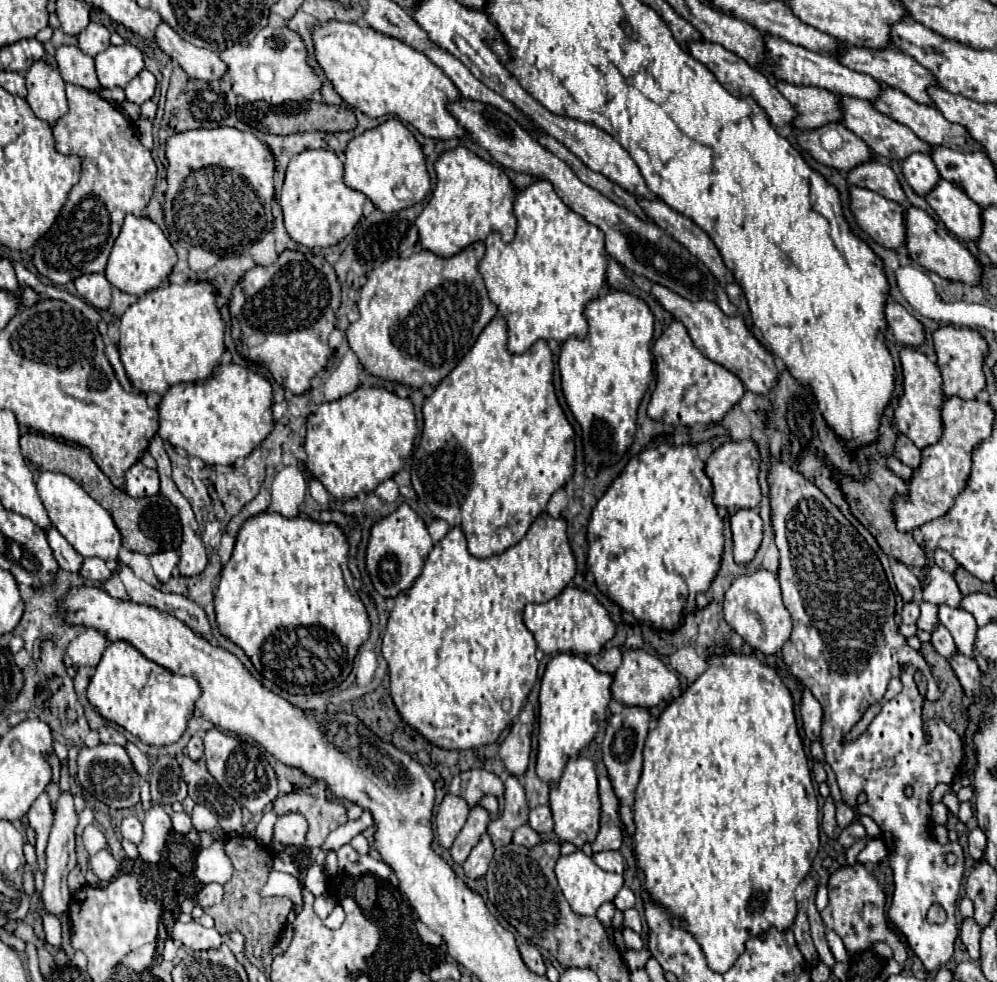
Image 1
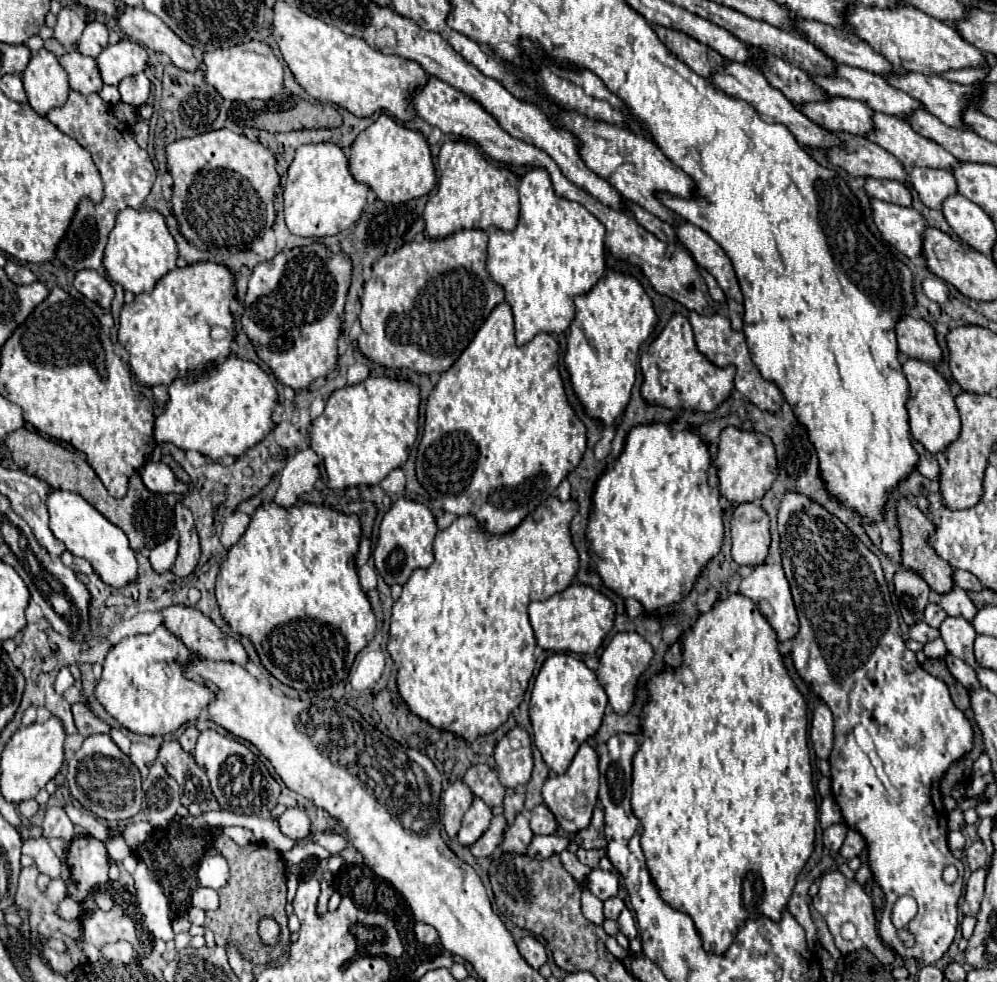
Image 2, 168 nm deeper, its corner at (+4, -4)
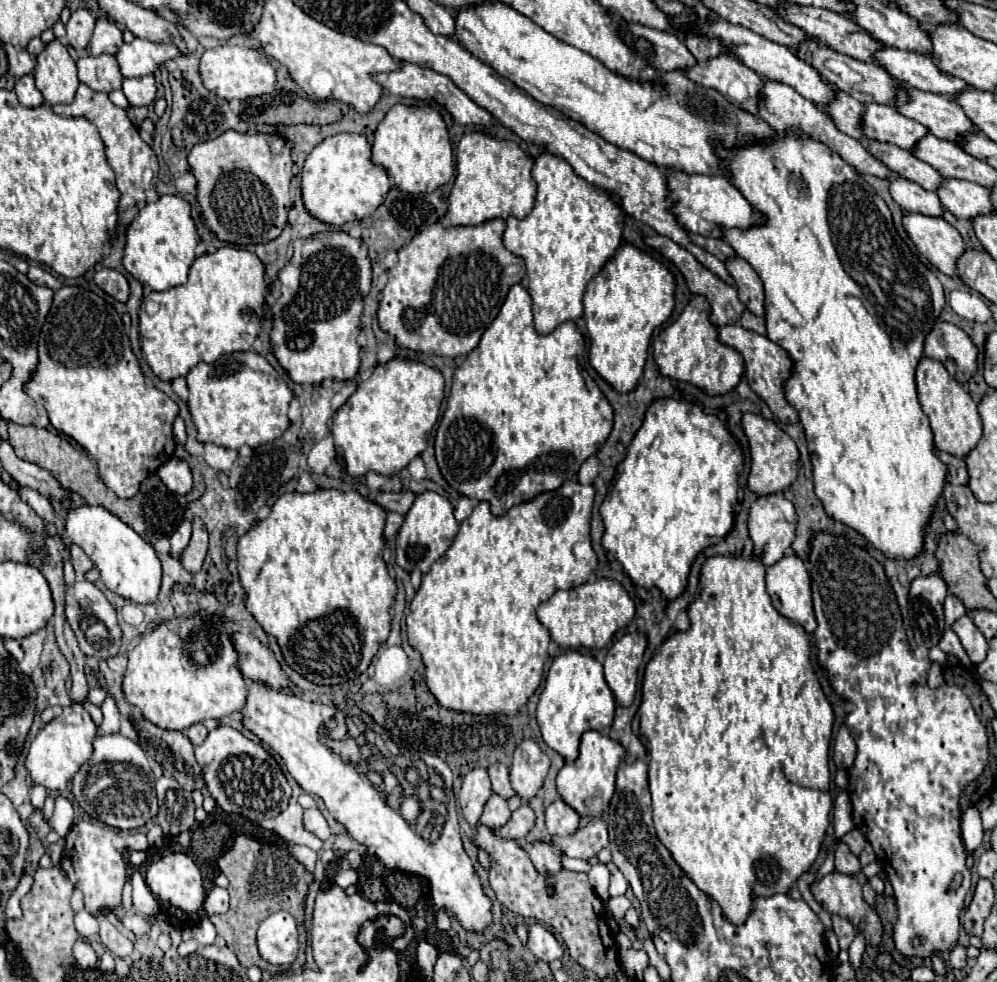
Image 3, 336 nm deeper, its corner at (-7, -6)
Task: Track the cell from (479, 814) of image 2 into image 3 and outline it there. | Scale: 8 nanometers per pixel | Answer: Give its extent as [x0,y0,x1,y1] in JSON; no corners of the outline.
[479,795,511,829]

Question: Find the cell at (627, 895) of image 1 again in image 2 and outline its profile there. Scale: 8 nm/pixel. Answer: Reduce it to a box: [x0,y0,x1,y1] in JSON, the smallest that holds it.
[618,909,638,939]

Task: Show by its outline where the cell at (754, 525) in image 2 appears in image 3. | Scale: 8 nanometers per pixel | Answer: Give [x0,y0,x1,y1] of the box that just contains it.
[749,493,797,565]

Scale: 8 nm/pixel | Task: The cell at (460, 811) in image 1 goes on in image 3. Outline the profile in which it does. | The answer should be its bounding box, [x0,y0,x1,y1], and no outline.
[459,767,493,827]

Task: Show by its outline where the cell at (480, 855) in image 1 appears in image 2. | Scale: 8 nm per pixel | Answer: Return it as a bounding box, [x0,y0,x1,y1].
[470,815,506,857]

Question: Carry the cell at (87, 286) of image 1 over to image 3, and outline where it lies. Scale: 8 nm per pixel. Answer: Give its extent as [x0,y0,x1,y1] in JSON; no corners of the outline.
[95,267,129,301]

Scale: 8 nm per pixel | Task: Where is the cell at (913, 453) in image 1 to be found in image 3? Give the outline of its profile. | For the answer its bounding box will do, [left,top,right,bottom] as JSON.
[939,453,969,485]

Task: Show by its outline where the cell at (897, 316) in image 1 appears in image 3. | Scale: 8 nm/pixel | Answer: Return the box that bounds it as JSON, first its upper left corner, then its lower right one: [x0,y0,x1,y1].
[925,323,979,385]

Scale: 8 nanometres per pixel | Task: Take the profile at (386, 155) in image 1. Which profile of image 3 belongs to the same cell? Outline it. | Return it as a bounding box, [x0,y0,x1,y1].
[373,103,455,193]

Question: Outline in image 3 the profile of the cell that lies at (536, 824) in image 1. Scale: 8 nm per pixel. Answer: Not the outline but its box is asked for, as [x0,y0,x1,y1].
[545,799,579,835]

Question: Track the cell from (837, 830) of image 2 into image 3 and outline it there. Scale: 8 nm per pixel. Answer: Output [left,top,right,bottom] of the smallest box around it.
[835,843,861,875]

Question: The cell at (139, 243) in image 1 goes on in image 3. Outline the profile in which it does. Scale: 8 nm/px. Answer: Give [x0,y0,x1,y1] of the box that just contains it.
[123,195,199,291]

